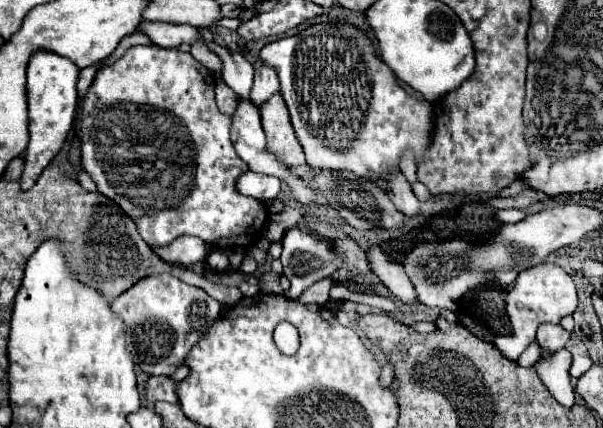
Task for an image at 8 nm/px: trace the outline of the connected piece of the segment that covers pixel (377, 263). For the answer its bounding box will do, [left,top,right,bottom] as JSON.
[366,247,418,305]

